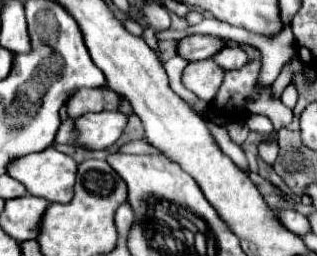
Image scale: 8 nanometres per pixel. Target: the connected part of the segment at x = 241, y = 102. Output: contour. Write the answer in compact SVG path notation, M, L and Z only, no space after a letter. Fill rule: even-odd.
M254 59L252 63L244 65L242 69L236 69L236 71L226 71L226 77L224 77L224 83L220 87L220 91L216 93L216 97L212 99L212 107L222 111L224 115L232 117L232 119L244 119L244 115L266 115L274 129L282 129L286 127L290 121L292 121L292 109L288 109L280 97L274 95L272 87L260 87L258 85L258 73L260 73L260 67L262 67L262 59Z

